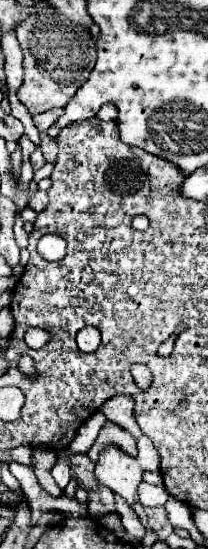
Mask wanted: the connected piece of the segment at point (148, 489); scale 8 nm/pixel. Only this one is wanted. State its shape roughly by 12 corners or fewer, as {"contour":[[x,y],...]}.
{"contour":[[140,483],[138,497],[146,507],[168,501],[168,491],[160,485]]}

